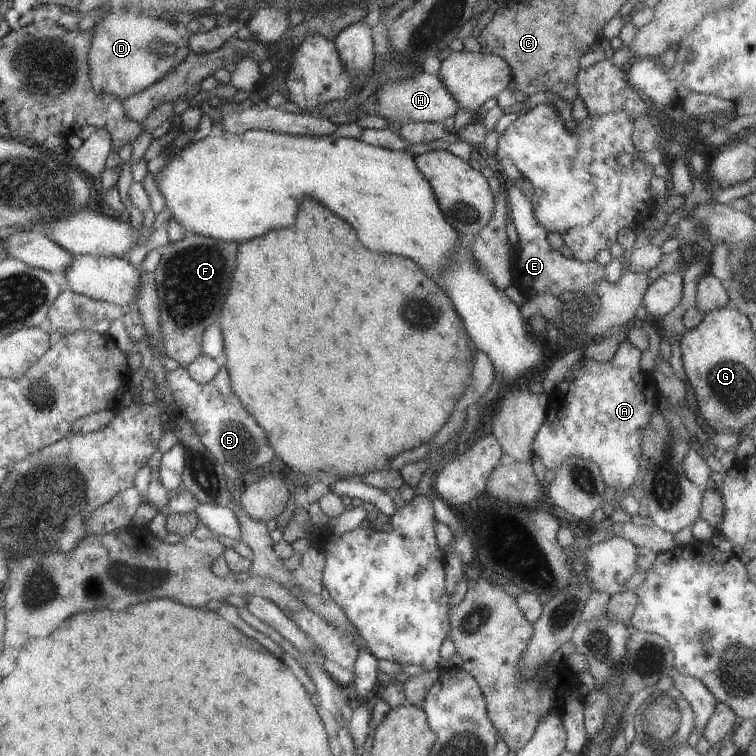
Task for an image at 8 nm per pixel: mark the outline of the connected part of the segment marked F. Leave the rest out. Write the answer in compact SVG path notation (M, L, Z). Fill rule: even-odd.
M189 233L167 245L169 248L152 271L159 301L161 352L185 367L201 354L202 332L217 320L219 306L231 284L237 244Z

